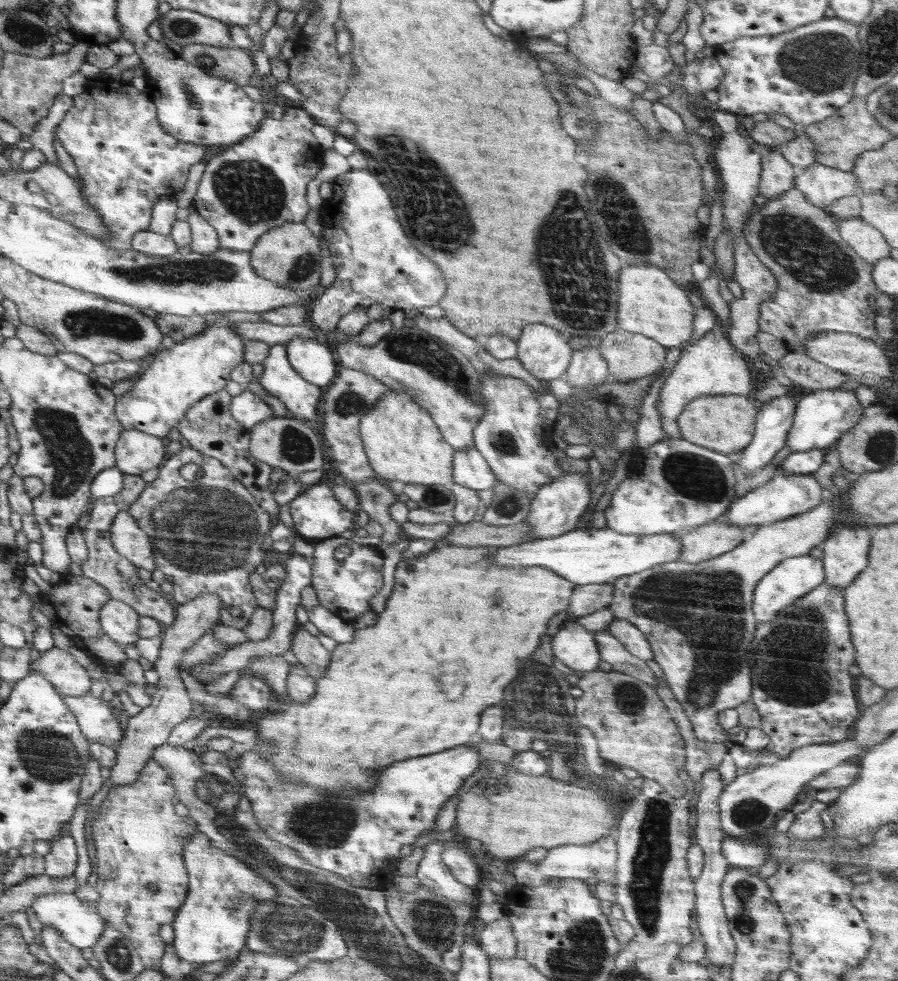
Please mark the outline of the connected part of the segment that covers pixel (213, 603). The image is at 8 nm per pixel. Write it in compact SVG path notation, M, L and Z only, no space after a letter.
M205 592L197 596L194 600L178 606L178 616L170 627L164 629L161 634L161 646L158 660L153 665L153 669L159 674L157 688L152 691L151 703L144 707L140 713L126 719L126 734L121 738L117 752L116 764L112 766L112 772L108 780L112 782L112 787L129 785L137 781L138 775L150 760L152 751L156 747L164 746L172 729L184 722L192 714L192 704L194 703L186 692L186 687L182 682L178 672L184 653L194 646L209 628L218 625L219 614L222 608L219 594Z

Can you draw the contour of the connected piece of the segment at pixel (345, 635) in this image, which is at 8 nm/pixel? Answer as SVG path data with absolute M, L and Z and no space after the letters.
M319 604L312 609L306 609L306 614L308 614L309 621L315 624L318 630L336 640L339 643L348 643L353 639L355 629L353 623L346 622L338 616L331 614L326 608L323 608Z

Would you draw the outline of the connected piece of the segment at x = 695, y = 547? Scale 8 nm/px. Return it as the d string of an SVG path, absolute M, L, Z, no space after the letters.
M716 520L679 536L682 543L679 560L694 564L730 552L740 546L747 535L740 527Z

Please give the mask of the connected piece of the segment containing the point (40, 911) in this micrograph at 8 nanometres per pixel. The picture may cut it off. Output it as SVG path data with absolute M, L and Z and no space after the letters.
M76 893L41 894L31 908L36 912L36 916L42 924L58 929L64 940L76 946L76 949L92 949L107 925L107 922L97 913L95 905L84 902Z

